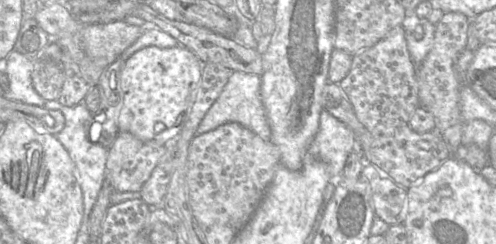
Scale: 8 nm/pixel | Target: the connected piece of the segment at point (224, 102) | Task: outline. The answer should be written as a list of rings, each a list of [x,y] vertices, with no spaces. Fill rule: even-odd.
[[[231,71],[228,81],[219,97],[200,122],[197,135],[214,130],[225,123],[235,122],[256,133],[263,140],[269,141],[271,129],[261,100],[260,86],[261,77],[259,75],[242,71]]]

